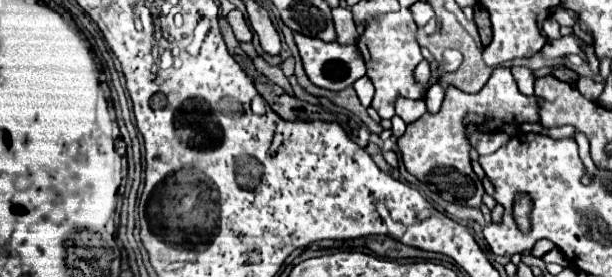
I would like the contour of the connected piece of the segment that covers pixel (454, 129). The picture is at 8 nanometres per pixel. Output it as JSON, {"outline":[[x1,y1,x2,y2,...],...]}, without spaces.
{"outline":[[496,67,488,83,478,93,464,93,454,85,446,87,446,97,438,113,424,113,420,119,410,123,406,127,406,133,398,139,398,149,402,153,404,165,408,173,412,173,418,181,436,185,438,193,456,203,456,205,468,205,468,207,480,207,484,197,482,179,472,171,470,165,470,141,466,135,464,117,470,113,480,115,484,121,480,123,480,129,484,133,502,129,504,123,536,123,540,121,540,97,536,95,524,95,520,93,514,75,508,67]]}

